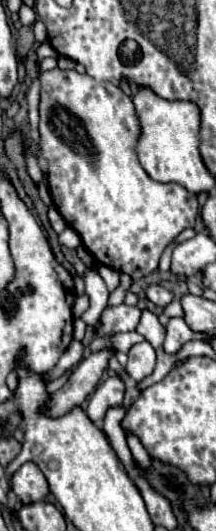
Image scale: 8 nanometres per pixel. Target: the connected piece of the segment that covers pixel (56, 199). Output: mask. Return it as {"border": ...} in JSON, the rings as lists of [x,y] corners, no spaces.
{"border":[[[63,69],[43,71],[39,75],[39,83],[41,153],[49,161],[49,191],[53,205],[81,235],[83,245],[99,265],[127,273],[135,281],[153,273],[165,247],[173,243],[183,229],[195,227],[199,215],[197,197],[177,183],[157,183],[145,173],[135,151],[137,139],[141,137],[137,111],[131,97],[125,95],[117,85]]]}

